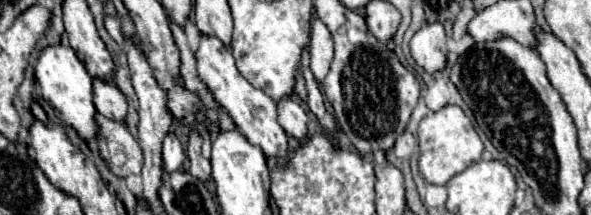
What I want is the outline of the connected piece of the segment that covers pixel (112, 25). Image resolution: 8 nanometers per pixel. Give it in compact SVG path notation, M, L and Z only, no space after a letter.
M106 16L106 30L108 30L108 34L114 38L116 44L124 44L124 42L126 42L118 18L110 18L110 16Z

